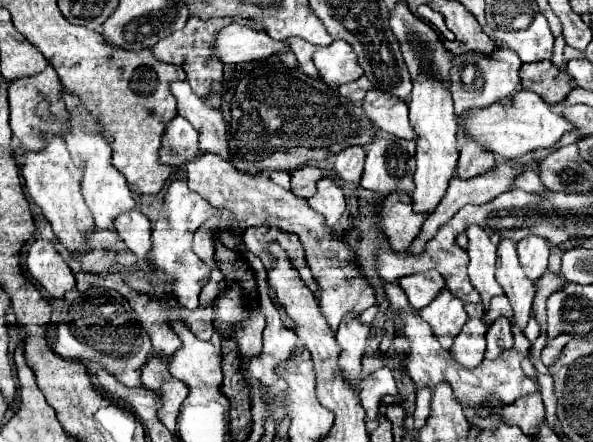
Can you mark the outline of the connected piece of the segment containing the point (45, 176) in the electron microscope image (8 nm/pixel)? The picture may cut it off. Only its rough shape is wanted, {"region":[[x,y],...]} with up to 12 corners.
{"region":[[62,136],[24,150],[22,176],[68,254],[94,228]]}

